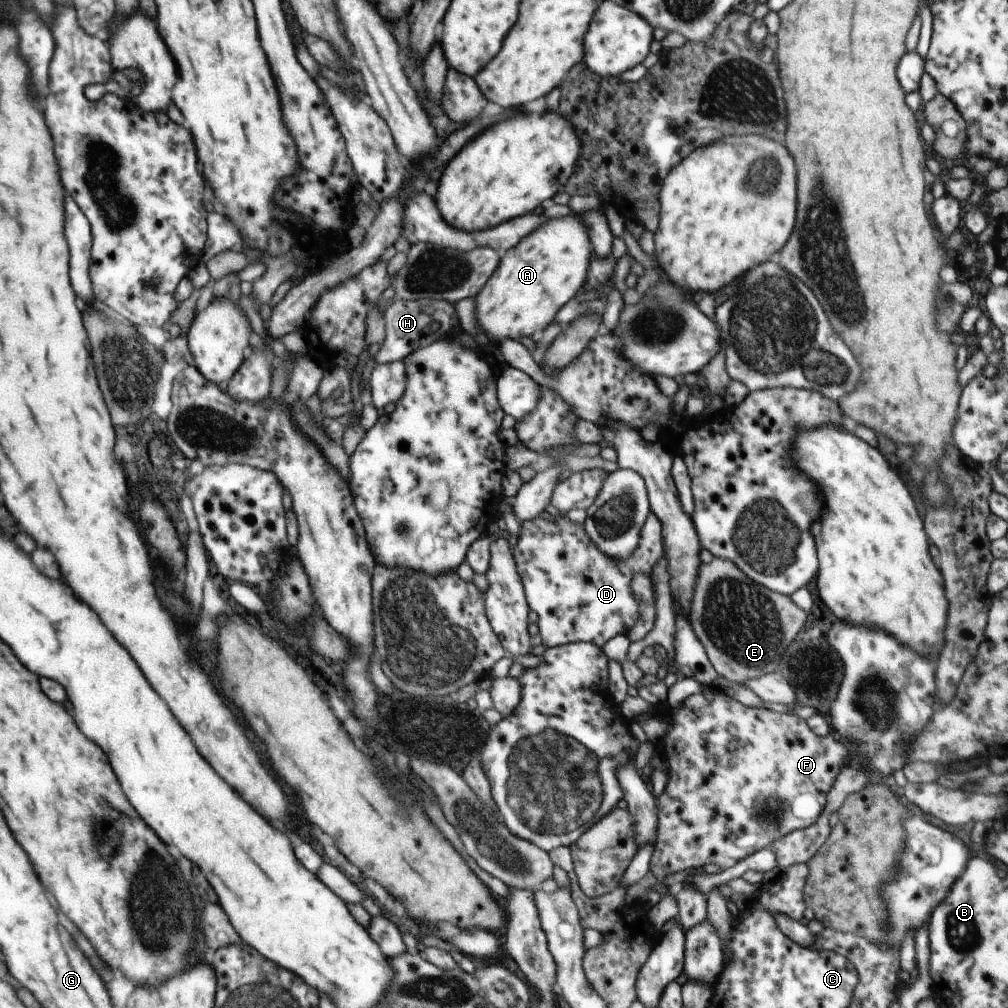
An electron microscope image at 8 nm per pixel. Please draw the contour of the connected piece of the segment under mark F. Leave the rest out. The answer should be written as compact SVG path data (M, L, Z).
M703 688L702 691L688 696L679 706L672 709L665 703L660 703L658 708L651 708L650 704L638 695L635 697L626 695L624 701L620 702L620 709L628 721L633 720L639 714L645 714L645 716L652 716L667 721L667 726L669 726L663 738L656 742L658 754L667 762L668 779L664 786L664 792L661 792L659 796L654 798L657 816L657 838L655 839L653 852L648 864L648 870L653 874L656 882L660 883L669 874L691 868L701 868L705 864L715 864L715 866L719 866L721 869L729 869L730 866L742 861L743 858L750 857L754 852L767 849L775 841L778 841L779 838L786 837L787 834L793 833L794 830L814 825L826 806L827 796L833 788L838 774L845 766L852 763L849 761L849 752L845 748L845 744L843 745L841 741L834 740L830 734L827 736L813 734L809 730L806 721L799 718L799 716L789 713L776 713L763 707L747 707L713 688Z

